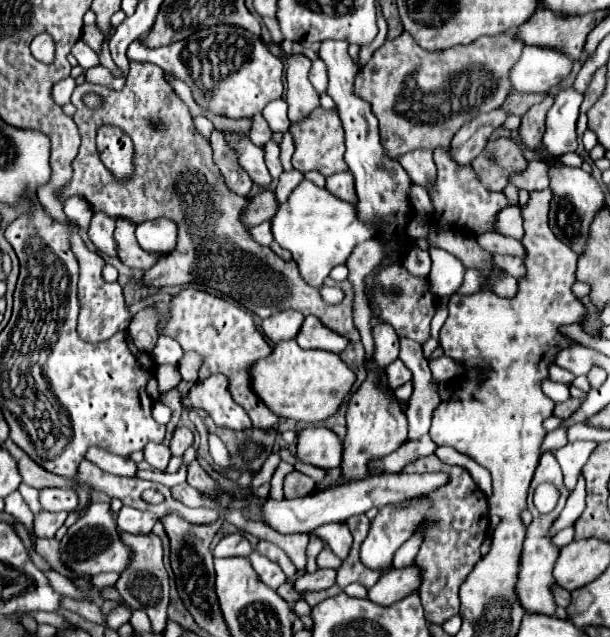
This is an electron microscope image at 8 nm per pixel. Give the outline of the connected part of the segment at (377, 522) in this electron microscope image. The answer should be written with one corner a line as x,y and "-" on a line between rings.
427,498
423,500
411,500
409,506
405,508
393,508
393,506
385,506
379,510
379,514
375,516
375,520
371,522
371,530
369,536
365,538
365,542
361,544
361,562
369,568
391,568
391,560
393,554
397,552
397,548
409,540
413,536
413,532
419,528
419,524
423,522
427,510
429,510
431,502

